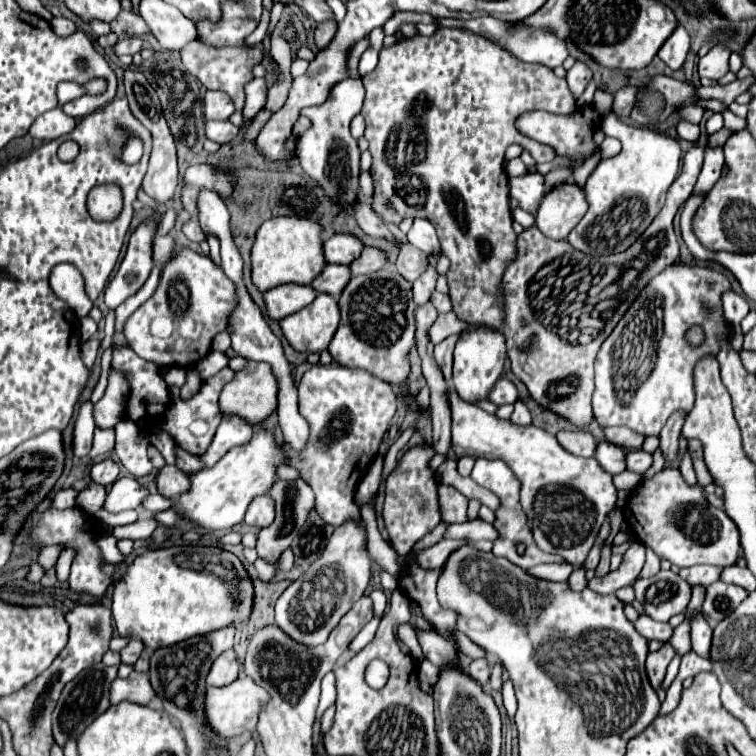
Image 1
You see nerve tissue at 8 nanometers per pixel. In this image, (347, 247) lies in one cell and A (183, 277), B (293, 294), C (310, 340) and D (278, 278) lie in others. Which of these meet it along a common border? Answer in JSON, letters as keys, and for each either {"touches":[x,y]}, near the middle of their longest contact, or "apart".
{"A":"apart","B":"apart","C":"apart","D":{"touches":[323,251]}}

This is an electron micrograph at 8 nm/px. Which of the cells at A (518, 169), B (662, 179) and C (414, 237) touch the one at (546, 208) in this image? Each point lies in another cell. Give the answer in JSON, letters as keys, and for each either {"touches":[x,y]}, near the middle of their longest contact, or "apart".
{"A":"apart","B":{"touches":[584,213]},"C":"apart"}

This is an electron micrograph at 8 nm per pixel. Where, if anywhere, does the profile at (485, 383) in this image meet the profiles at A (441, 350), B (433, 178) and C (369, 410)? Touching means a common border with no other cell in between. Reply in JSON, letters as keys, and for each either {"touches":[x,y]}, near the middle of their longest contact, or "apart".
{"A":{"touches":[453,360]},"B":{"touches":[486,328]},"C":"apart"}

